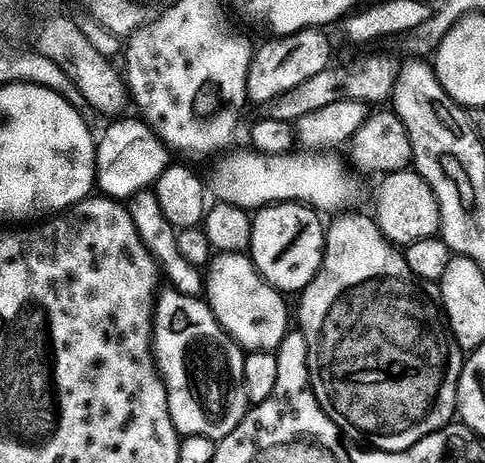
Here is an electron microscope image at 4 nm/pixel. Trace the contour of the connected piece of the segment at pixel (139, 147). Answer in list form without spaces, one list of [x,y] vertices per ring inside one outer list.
[[[127,119],[112,123],[115,125],[98,141],[96,153],[98,191],[120,202],[130,201],[138,192],[150,189],[172,163],[168,146],[146,123]]]

